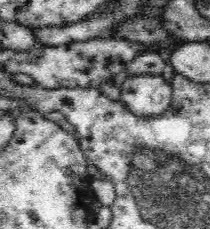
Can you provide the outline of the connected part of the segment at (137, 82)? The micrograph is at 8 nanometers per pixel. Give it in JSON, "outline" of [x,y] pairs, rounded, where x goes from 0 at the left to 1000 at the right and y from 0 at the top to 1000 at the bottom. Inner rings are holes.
{"outline":[[[743,328],[605,336],[576,371],[576,424],[595,463],[657,511],[724,511],[781,493],[810,467],[814,367]]]}

